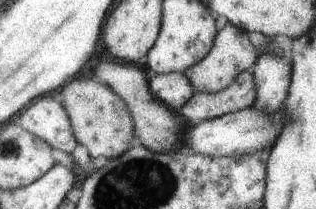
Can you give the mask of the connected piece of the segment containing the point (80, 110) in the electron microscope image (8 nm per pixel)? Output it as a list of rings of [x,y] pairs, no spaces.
[[[74,78],[61,87],[56,98],[68,113],[77,142],[84,144],[93,157],[120,158],[129,148],[134,136],[132,115],[124,100],[108,85],[92,78]]]

